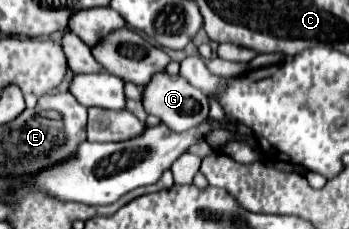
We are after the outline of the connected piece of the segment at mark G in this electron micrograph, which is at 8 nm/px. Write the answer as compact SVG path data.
M164 70L154 74L150 78L150 84L144 86L142 104L148 114L160 118L160 122L164 122L174 132L184 132L188 128L194 128L208 116L208 96L198 88L194 88L192 84L188 84L182 76L170 76Z

